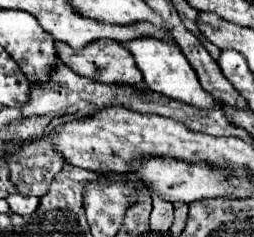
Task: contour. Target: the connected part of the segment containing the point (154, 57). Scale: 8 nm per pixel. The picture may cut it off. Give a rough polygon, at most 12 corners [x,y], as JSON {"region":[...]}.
{"region":[[171,34],[123,42],[151,92],[211,110]]}

